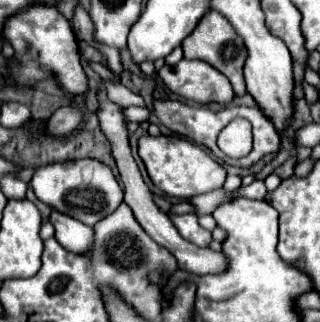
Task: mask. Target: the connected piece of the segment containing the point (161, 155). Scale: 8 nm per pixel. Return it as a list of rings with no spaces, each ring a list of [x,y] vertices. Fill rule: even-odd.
[[[142,136],[138,142],[138,154],[144,160],[144,166],[148,170],[150,180],[154,182],[154,186],[158,186],[162,192],[166,192],[168,196],[176,196],[176,198],[192,198],[198,194],[206,194],[212,192],[216,188],[220,188],[226,180],[226,170],[202,148],[198,148],[196,144],[178,138],[178,136]]]

